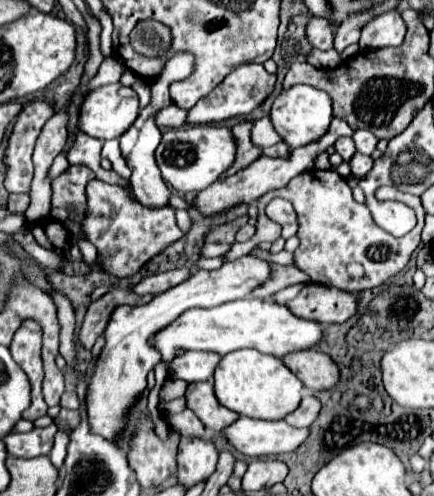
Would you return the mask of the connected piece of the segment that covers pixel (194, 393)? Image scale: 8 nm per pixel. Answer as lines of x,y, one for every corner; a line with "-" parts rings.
197,382
197,384
189,384
187,392
187,408
195,412
195,416
203,422
205,428
209,430
223,430
229,424
233,424
239,416
231,410
227,410
225,406
221,406
213,394
213,384
211,382

